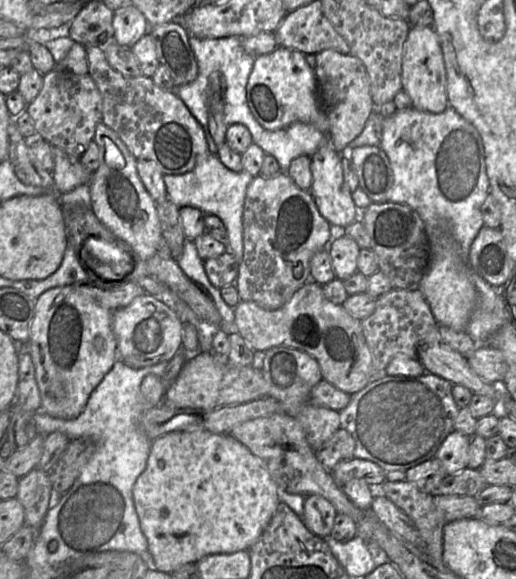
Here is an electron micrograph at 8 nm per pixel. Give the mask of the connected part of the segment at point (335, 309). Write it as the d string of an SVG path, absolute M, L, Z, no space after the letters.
M307 282L277 310L265 309L252 301L240 301L234 311L235 331L243 337L253 351L266 352L270 348L284 346L305 352L318 362L323 380L350 395L362 390L372 381L372 357L363 335L361 321L352 317L342 305L329 301L324 296L323 286L317 282Z

